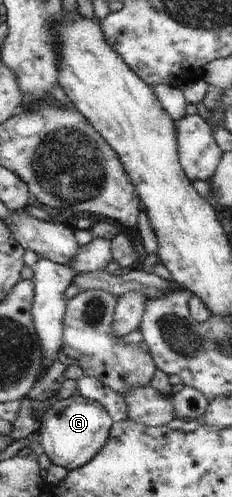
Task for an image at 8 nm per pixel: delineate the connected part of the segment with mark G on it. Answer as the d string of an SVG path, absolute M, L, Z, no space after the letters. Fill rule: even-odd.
M76 393L48 407L42 422L38 435L43 454L53 464L61 465L69 471L87 465L104 448L115 423L111 414L98 401Z

